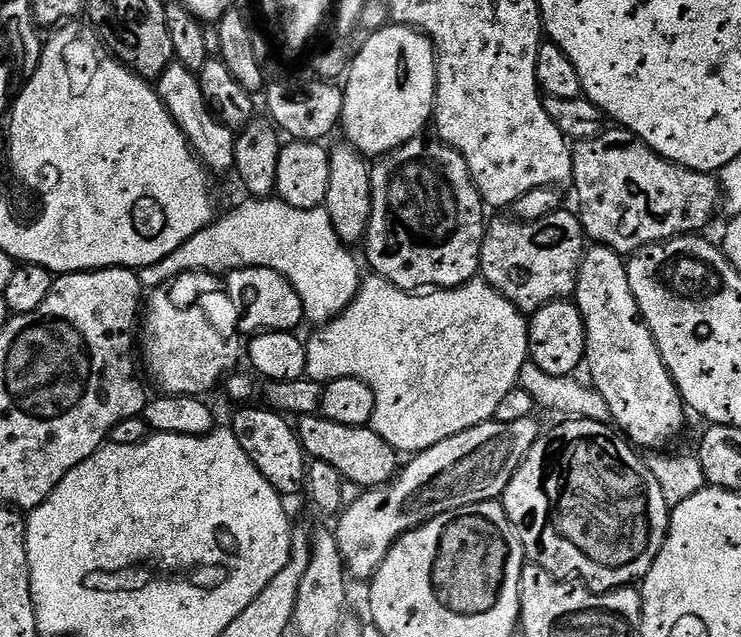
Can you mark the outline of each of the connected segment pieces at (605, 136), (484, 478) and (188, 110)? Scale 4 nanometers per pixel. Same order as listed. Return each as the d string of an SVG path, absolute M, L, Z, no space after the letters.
M605 130L593 140L581 140L572 149L572 178L576 184L576 200L580 203L578 215L585 237L593 245L613 248L621 254L635 254L652 244L663 244L676 236L700 234L712 220L716 208L722 204L719 179L707 172L695 172L672 164L659 156L633 132Z
M522 418L522 422L509 424L489 422L474 426L462 434L454 434L454 438L446 438L446 442L438 442L438 446L430 446L425 452L415 453L409 459L412 461L409 464L407 461L389 484L361 491L360 497L353 504L351 501L339 513L340 525L334 528L341 558L345 562L347 571L351 575L353 572L358 579L367 581L375 574L376 567L386 558L386 554L402 534L438 518L438 514L446 514L462 506L474 506L487 500L499 501L510 478L514 478L514 474L520 469L520 463L528 457L528 451L540 436L542 425L538 420Z
M173 62L170 67L160 75L154 84L156 92L162 102L170 110L176 125L188 140L188 144L196 153L197 160L208 169L209 173L231 173L236 167L236 138L237 133L232 132L216 117L215 111L202 94L200 77L197 73L187 69L179 62Z

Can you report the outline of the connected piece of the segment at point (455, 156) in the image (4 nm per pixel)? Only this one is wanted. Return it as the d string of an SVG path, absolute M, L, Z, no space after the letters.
M417 138L406 142L401 148L395 148L393 152L387 152L379 157L371 165L372 169L372 213L370 214L370 226L366 237L368 244L368 264L373 273L386 278L394 286L398 286L404 292L419 293L421 290L443 290L445 288L461 288L468 281L477 279L480 270L480 251L484 241L484 229L486 227L486 205L480 196L479 190L474 186L474 178L458 150L454 150L449 144L439 138L424 140Z

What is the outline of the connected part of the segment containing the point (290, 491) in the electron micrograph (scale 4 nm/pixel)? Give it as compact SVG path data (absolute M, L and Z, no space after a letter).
M244 406L230 423L230 431L238 438L238 446L246 450L250 462L258 466L260 473L274 486L274 490L280 493L281 497L296 496L305 491L306 477L308 475L309 461L303 446L300 445L300 437L297 429L292 428L287 419L281 413L273 412L267 407Z

